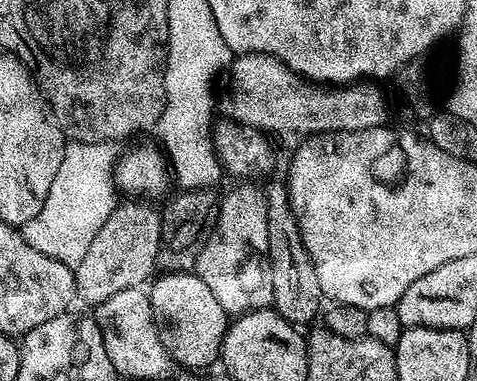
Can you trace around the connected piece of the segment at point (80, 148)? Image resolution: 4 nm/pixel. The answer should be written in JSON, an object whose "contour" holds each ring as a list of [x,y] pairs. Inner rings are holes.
{"contour":[[[70,142],[67,145],[64,160],[60,160],[60,168],[52,179],[52,188],[48,188],[44,208],[21,227],[24,240],[28,240],[36,252],[44,252],[44,256],[52,256],[52,260],[60,260],[71,268],[84,260],[84,252],[88,252],[96,232],[104,228],[104,220],[112,216],[116,205],[116,187],[112,179],[116,154],[110,150],[113,149],[104,142]]]}

